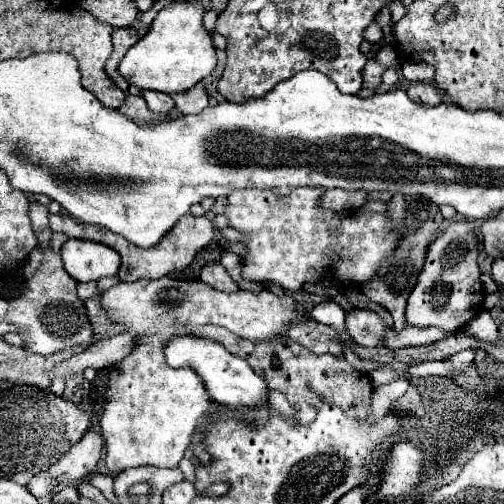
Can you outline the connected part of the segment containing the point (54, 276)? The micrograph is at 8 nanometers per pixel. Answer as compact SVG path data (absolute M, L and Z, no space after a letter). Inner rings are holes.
M32 202L28 216L30 216L32 228L36 232L36 238L40 242L38 246L44 252L44 260L38 266L38 270L26 280L24 292L16 300L8 302L8 312L4 316L4 322L20 328L18 334L24 340L24 350L28 354L50 356L50 354L66 350L68 346L90 344L94 338L94 330L88 320L86 306L76 294L78 282L68 276L68 272L62 266L60 254L56 254L50 248L52 230L48 226L48 206L40 204L40 202ZM24 324L28 324L28 326L24 326Z

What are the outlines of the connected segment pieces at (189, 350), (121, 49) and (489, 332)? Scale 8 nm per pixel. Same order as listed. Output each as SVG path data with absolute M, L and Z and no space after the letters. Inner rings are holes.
M176 336L168 340L164 346L164 358L170 368L192 368L196 374L200 374L210 398L220 404L228 406L260 406L266 404L268 386L266 382L254 374L254 370L238 356L232 356L220 342L208 340L208 338L194 338L194 336Z
M116 28L112 32L112 44L114 44L114 50L106 62L106 72L108 76L116 82L116 86L126 92L126 94L140 94L140 90L136 86L132 86L118 70L118 64L120 60L124 58L124 54L138 42L138 32L134 28Z
M482 310L476 318L472 318L472 320L466 324L464 330L472 332L474 336L478 336L478 338L482 338L482 340L486 340L486 342L496 342L498 326L496 326L496 322L492 320L490 312L488 312L488 310Z

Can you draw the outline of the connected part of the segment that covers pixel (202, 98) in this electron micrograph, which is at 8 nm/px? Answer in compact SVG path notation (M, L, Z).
M196 84L186 92L172 94L172 100L176 102L180 114L200 114L208 106L208 94L204 90L204 84Z

